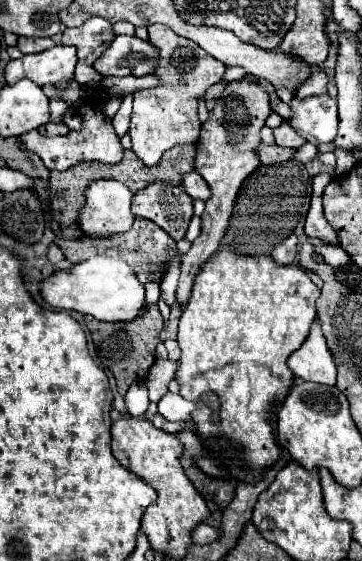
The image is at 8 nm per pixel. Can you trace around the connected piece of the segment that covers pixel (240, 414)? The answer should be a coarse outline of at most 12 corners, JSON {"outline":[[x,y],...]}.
{"outline":[[219,248],[179,320],[179,394],[213,390],[201,438],[281,456],[267,422],[293,386],[319,288],[269,256]]}

